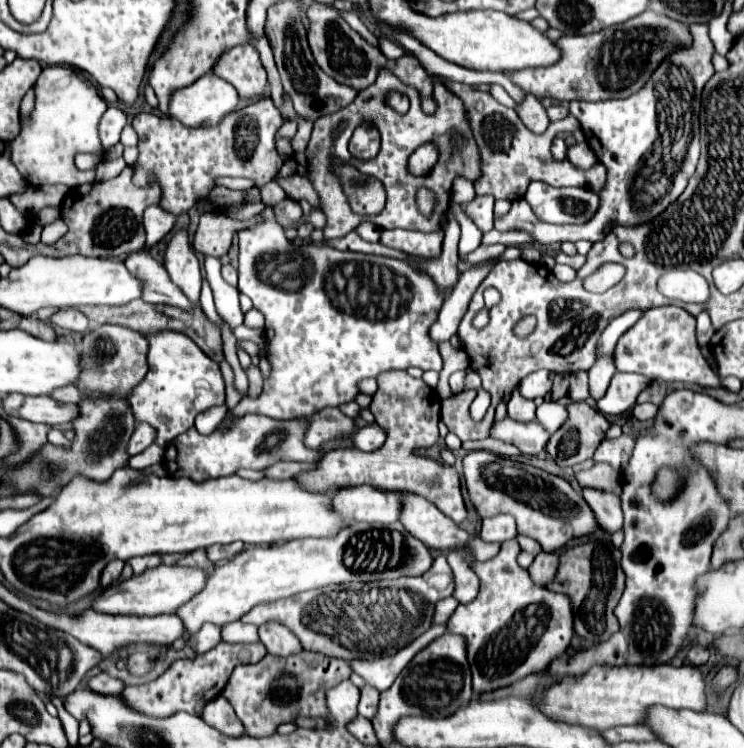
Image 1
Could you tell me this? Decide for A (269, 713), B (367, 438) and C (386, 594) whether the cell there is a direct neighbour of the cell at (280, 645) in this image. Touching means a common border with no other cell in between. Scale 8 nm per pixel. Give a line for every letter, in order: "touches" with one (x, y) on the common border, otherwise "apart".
A: touches (284, 656)
B: apart
C: touches (286, 627)

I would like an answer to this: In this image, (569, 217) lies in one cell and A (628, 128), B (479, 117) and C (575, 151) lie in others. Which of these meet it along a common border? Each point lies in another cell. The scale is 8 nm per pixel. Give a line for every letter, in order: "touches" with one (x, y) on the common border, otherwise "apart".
A: touches (561, 224)
B: touches (558, 186)
C: apart

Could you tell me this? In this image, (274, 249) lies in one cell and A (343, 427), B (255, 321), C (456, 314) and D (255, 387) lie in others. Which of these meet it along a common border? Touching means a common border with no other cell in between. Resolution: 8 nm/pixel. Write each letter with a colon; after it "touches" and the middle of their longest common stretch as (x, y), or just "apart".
A: touches (321, 409)
B: touches (262, 315)
C: touches (436, 320)
D: touches (259, 393)

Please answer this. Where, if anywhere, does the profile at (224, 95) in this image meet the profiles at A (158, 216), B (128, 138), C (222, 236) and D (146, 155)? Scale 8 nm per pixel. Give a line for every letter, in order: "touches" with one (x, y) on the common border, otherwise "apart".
A: apart
B: apart
C: apart
D: touches (203, 126)

